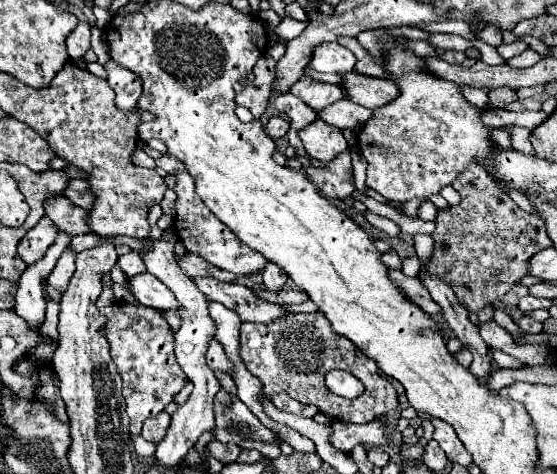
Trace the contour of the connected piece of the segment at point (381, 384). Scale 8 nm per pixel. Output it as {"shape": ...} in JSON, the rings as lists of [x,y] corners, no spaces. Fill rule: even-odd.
{"shape":[[[289,313],[275,323],[243,323],[239,333],[239,355],[251,375],[263,383],[263,393],[273,397],[277,393],[287,393],[299,403],[317,405],[321,413],[331,415],[341,421],[351,423],[369,423],[375,417],[381,417],[399,407],[397,391],[385,375],[377,373],[377,365],[365,357],[349,339],[335,335],[327,317],[317,313]],[[331,369],[343,369],[355,375],[363,385],[363,401],[347,401],[339,395],[333,395],[325,387],[325,375]]]}

